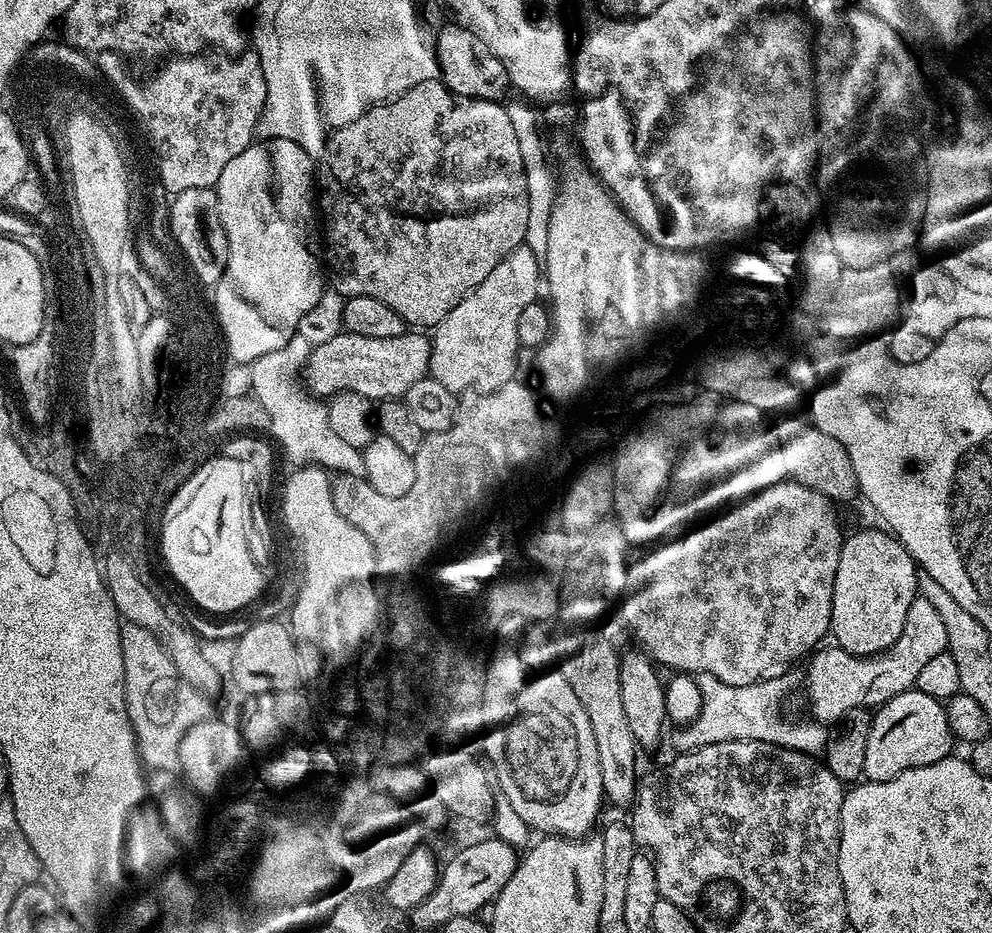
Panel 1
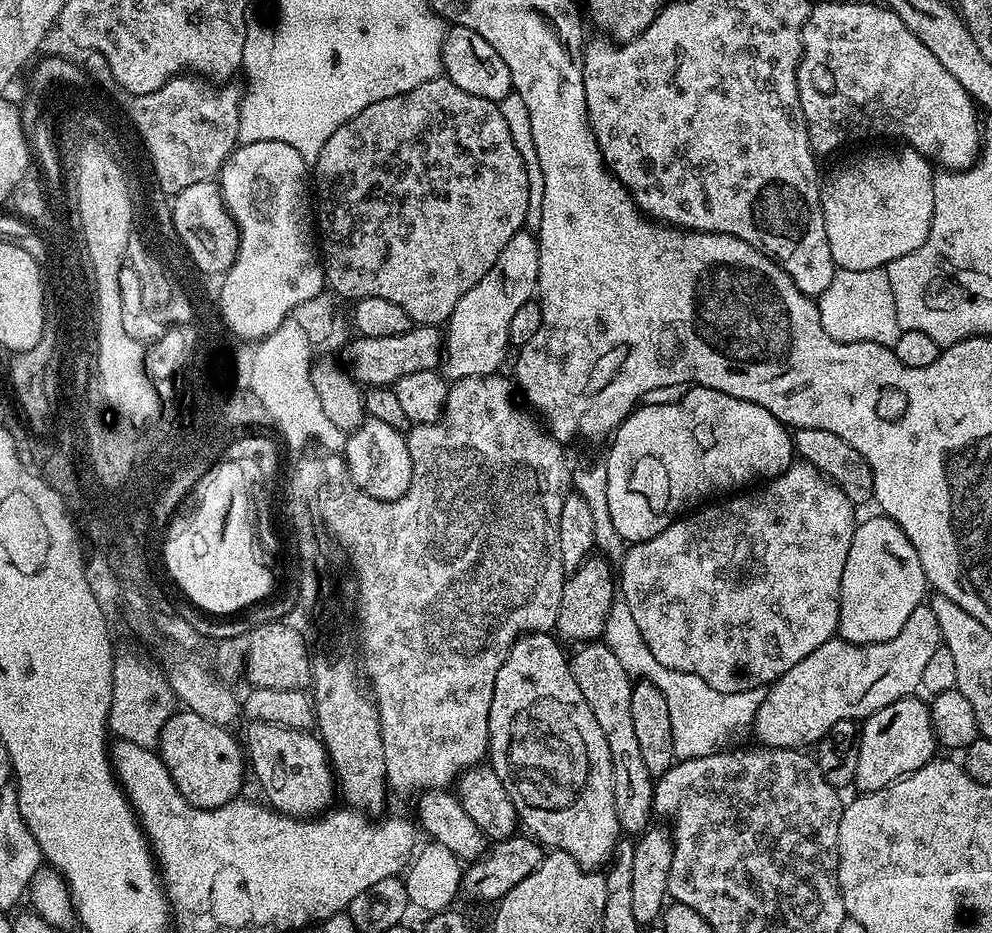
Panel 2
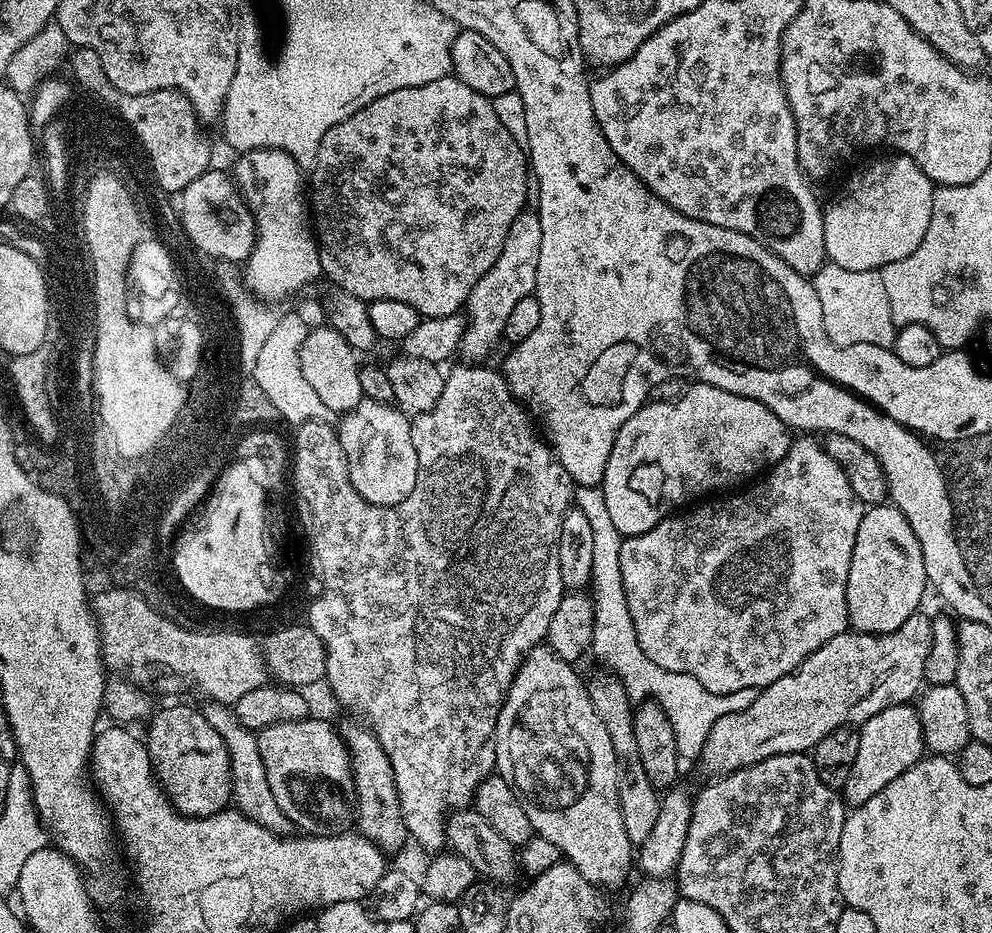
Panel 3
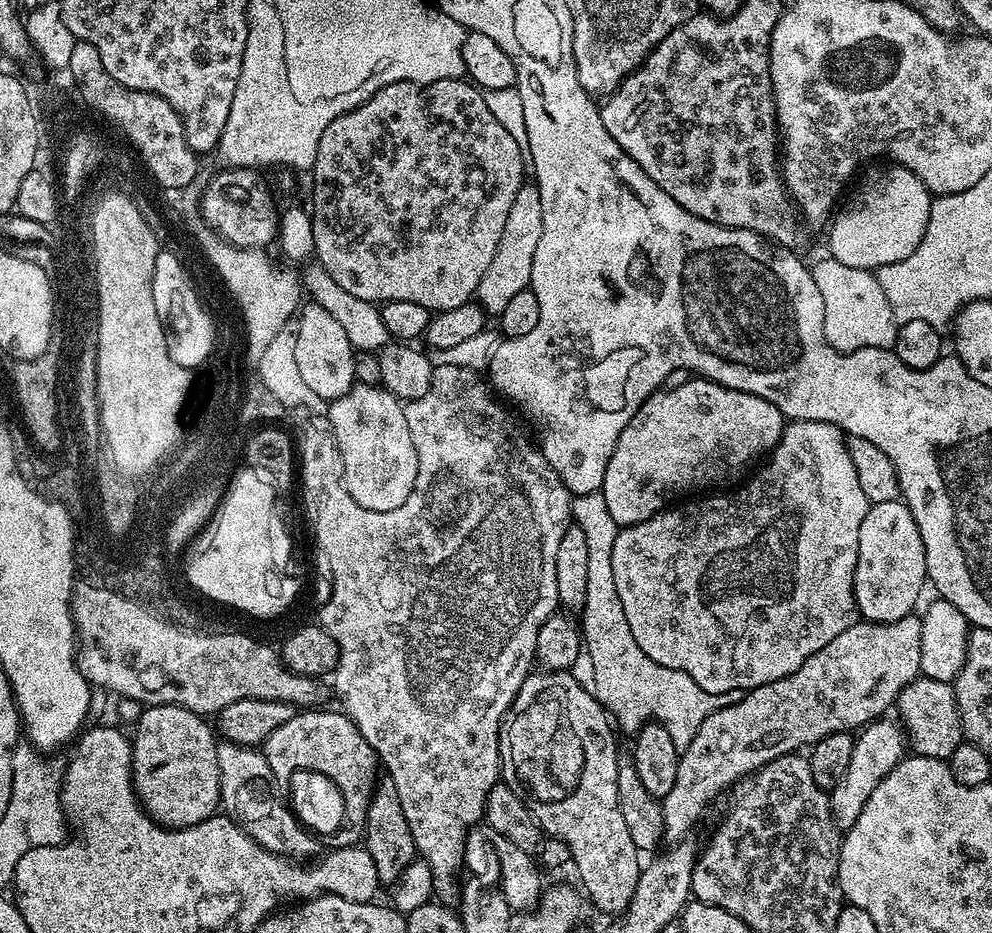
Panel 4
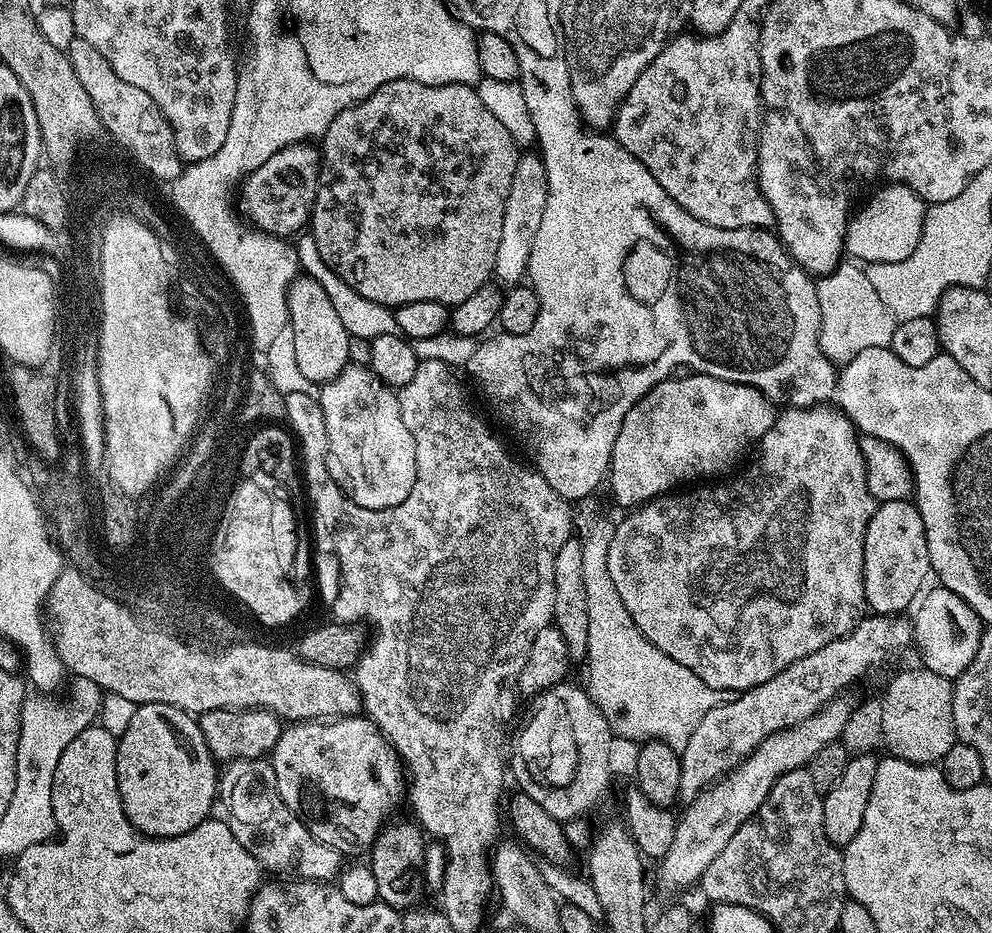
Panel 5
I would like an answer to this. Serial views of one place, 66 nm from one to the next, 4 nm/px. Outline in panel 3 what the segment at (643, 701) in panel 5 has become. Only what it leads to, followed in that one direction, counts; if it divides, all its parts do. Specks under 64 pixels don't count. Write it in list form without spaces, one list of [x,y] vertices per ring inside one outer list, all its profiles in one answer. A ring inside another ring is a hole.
[[[577,487],[574,492],[574,506],[586,514],[594,538],[594,570],[590,595],[594,606],[594,638],[591,655],[601,660],[603,667],[620,680],[632,702],[653,700],[666,710],[670,726],[674,726],[674,738],[678,742],[678,754],[681,761],[695,761],[706,742],[706,734],[722,718],[731,712],[746,710],[754,702],[757,689],[734,690],[734,694],[714,694],[690,674],[678,674],[674,670],[662,670],[662,666],[650,662],[638,646],[638,634],[634,634],[634,622],[630,622],[630,606],[626,606],[626,590],[622,590],[621,563],[618,554],[622,552],[624,537],[618,534],[614,521],[606,507],[603,487]]]

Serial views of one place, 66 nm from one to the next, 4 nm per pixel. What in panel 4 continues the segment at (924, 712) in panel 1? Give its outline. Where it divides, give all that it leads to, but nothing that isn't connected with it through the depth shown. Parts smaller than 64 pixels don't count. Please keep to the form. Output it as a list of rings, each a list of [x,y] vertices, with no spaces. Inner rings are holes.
[[[881,718],[864,725],[854,739],[854,755],[850,758],[850,767],[838,781],[838,786],[830,790],[830,810],[836,827],[841,830],[855,828],[861,823],[866,798],[874,794],[878,782],[882,782],[882,778],[886,778],[886,774],[890,774],[890,770],[894,770],[894,766],[898,766],[898,762],[906,755],[906,733],[895,719],[888,719]]]

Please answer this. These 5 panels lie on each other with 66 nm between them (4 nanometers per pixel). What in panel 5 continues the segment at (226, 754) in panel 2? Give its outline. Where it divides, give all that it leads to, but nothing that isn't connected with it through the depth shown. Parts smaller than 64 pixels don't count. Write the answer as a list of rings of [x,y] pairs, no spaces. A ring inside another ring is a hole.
[[[142,704],[137,707],[134,719],[131,720],[130,726],[118,737],[116,745],[116,773],[118,774],[118,792],[122,798],[122,806],[126,810],[126,818],[137,830],[144,833],[145,836],[155,836],[161,840],[186,834],[194,830],[202,821],[209,819],[213,815],[212,803],[218,797],[218,767],[212,751],[206,746],[206,738],[200,729],[200,721],[191,712],[184,712],[181,708],[175,708],[169,704]]]

